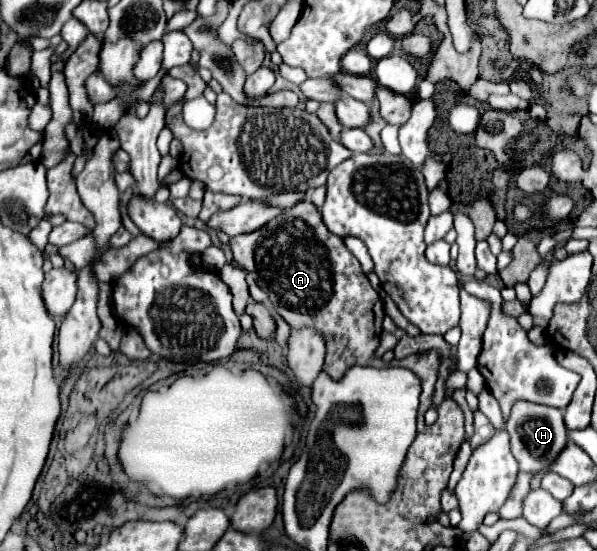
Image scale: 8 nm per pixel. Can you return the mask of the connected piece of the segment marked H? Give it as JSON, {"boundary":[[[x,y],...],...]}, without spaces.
{"boundary":[[[518,400],[516,406],[512,406],[510,418],[508,418],[508,434],[510,434],[512,454],[522,472],[538,472],[546,468],[548,464],[552,464],[552,460],[568,442],[568,432],[562,420],[562,410],[532,404],[526,400]]]}

